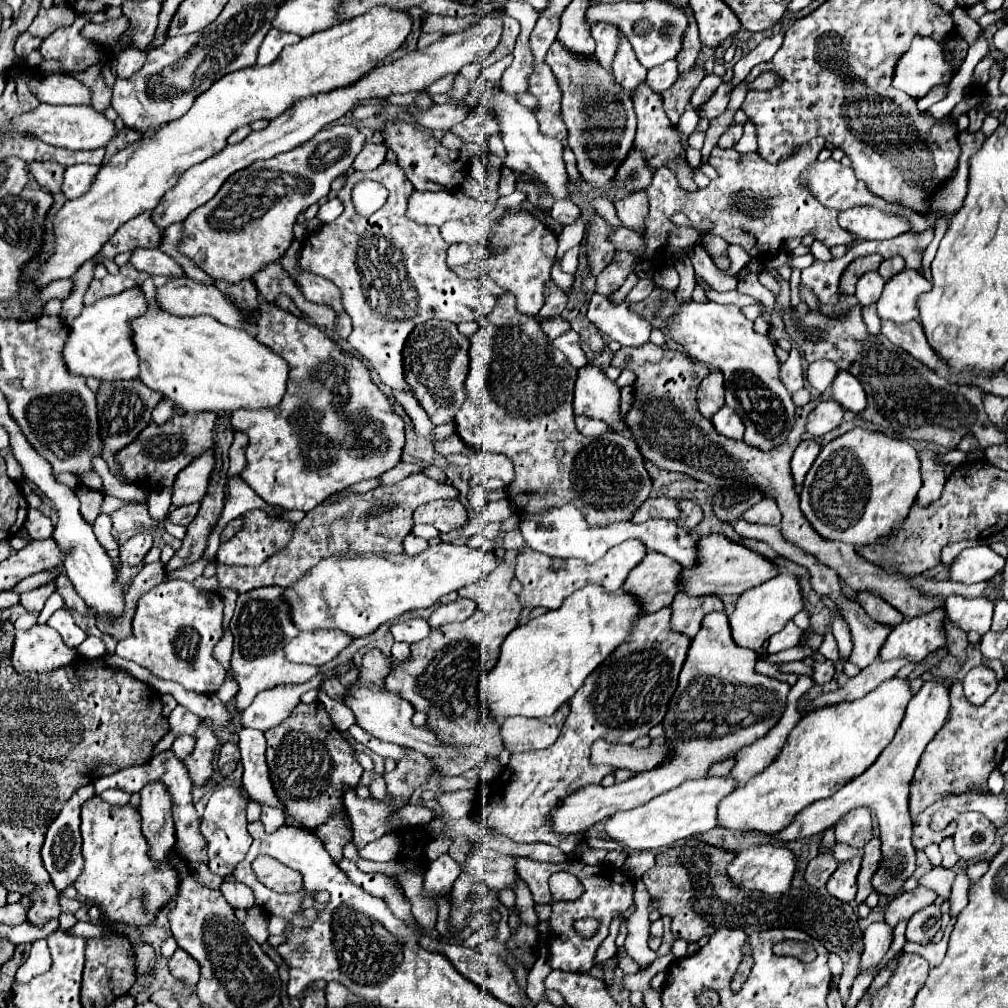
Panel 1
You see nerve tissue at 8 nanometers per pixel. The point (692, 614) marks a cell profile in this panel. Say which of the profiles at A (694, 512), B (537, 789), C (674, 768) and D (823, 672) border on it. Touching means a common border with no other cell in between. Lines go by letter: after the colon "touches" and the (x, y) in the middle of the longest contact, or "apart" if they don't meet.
A: apart
B: touches (673, 629)
C: touches (704, 618)
D: apart

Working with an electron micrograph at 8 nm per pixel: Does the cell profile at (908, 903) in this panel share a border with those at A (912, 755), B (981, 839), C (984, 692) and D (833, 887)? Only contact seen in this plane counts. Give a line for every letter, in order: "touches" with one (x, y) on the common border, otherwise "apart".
A: touches (896, 895)
B: apart
C: apart
D: apart

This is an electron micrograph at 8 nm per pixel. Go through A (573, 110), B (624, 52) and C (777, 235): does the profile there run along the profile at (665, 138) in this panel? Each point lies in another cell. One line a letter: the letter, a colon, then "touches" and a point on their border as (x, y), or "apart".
A: touches (636, 119)
B: touches (636, 86)
C: touches (676, 177)

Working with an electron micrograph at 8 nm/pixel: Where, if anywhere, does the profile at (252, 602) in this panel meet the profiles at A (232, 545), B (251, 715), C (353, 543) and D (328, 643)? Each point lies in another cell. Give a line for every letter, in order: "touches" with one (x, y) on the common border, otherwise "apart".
A: apart
B: touches (279, 685)
C: touches (261, 587)
D: touches (295, 661)

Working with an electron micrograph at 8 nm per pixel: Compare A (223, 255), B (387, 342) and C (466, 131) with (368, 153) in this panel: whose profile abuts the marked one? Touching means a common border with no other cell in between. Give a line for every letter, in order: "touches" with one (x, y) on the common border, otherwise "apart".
A: touches (358, 152)
B: touches (371, 169)
C: apart

